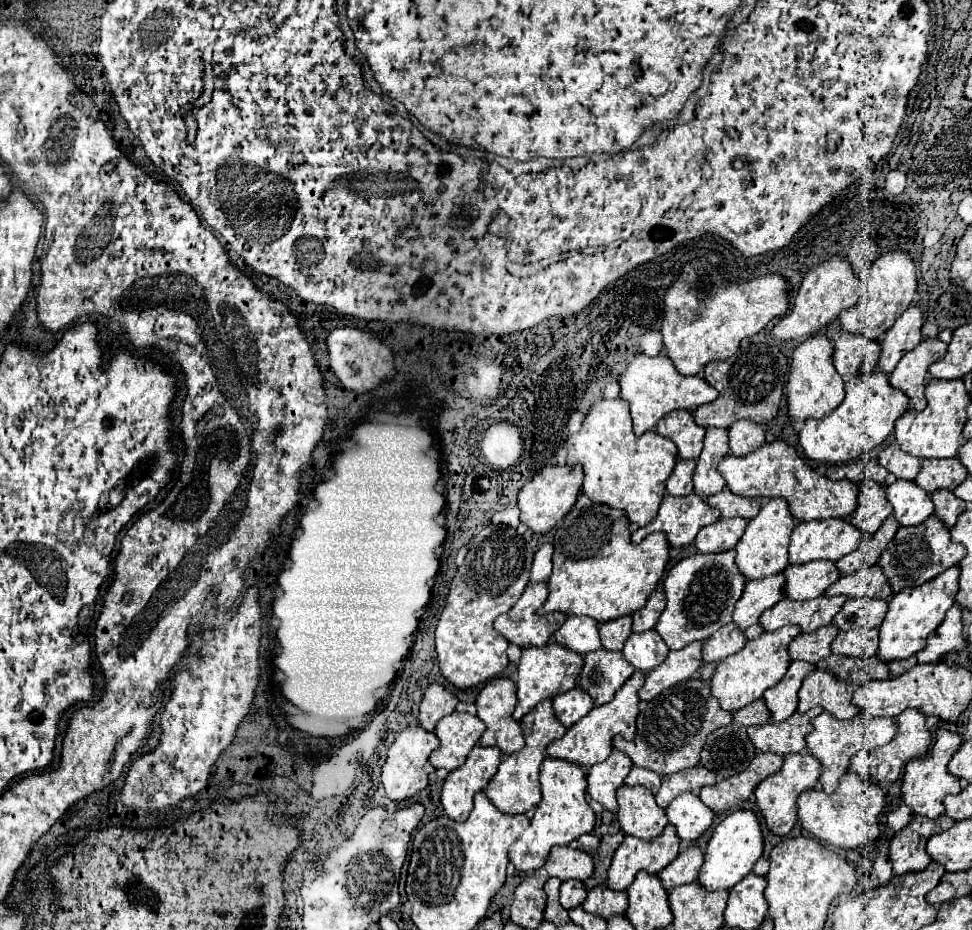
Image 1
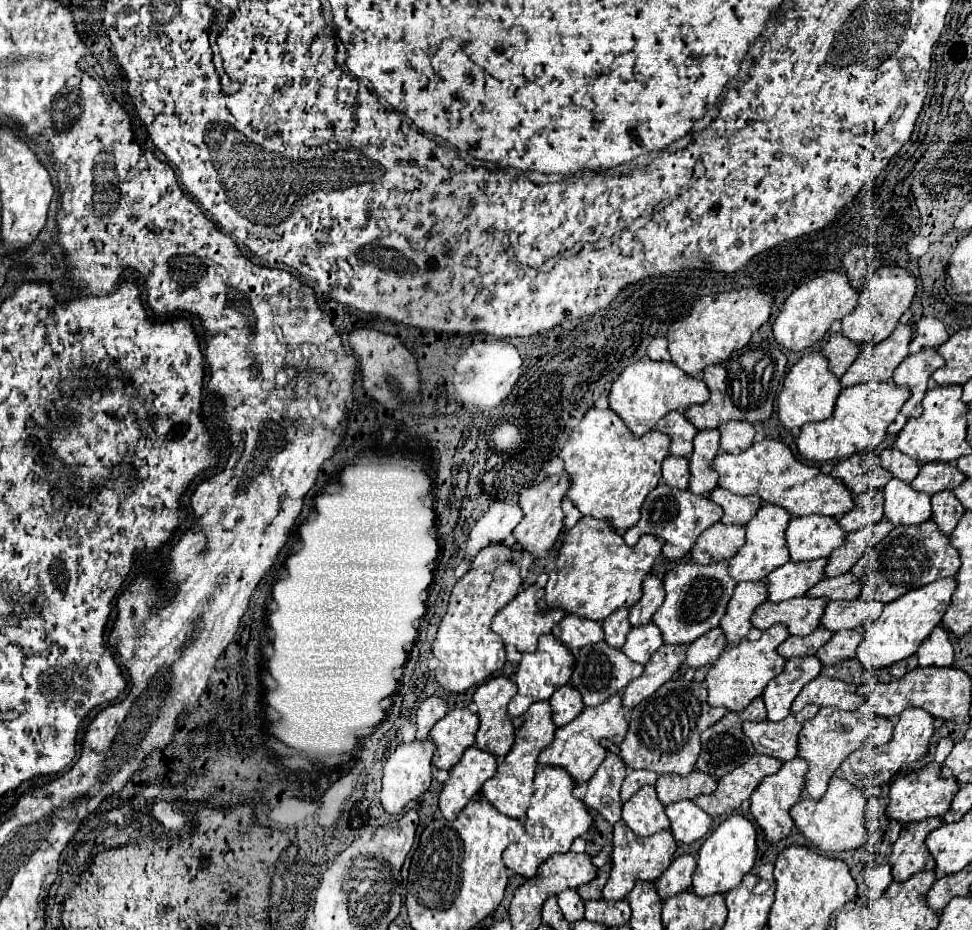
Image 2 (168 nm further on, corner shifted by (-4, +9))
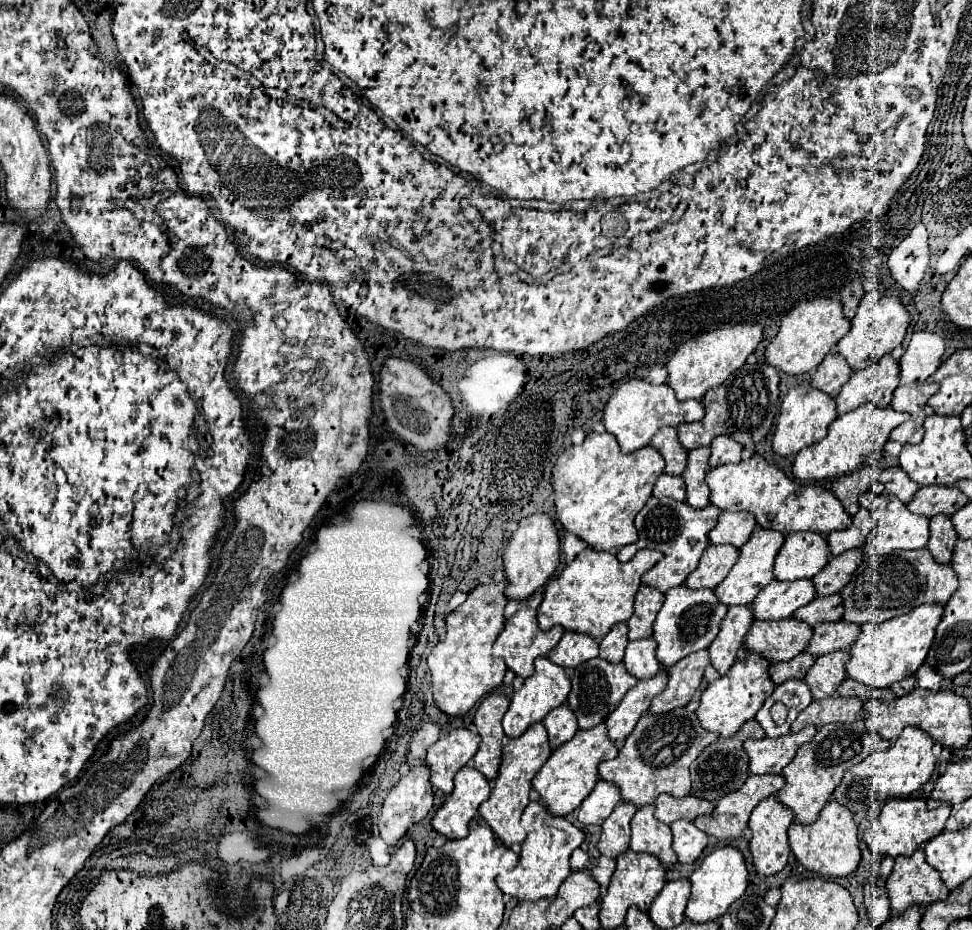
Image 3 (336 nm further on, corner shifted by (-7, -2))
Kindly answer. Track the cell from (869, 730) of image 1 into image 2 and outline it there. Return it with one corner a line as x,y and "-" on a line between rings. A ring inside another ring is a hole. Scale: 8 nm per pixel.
822,707
814,719
804,723
798,739
798,753
802,759
808,761
808,775
806,775
806,793
812,799
820,799
826,793
828,781
834,771
842,765
842,761
862,747
862,743
874,737
874,745
884,745
894,731
894,723
886,717
878,717
874,713
856,711
840,711
836,707

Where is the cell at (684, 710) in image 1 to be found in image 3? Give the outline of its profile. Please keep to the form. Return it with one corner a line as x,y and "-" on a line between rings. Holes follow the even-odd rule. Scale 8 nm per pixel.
675,708
671,714
661,714
659,718
645,714
639,718
618,756
599,764
599,776
601,780
619,788
621,802
633,804
637,808
653,804
659,794
683,798
691,792
691,762
717,738
717,734
703,730
695,718
695,712
689,712
687,708

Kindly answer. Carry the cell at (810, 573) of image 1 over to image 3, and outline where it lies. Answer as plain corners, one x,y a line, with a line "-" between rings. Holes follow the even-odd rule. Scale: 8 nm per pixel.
773,580
755,596
755,602
751,602
751,612
755,620
783,620
813,598
815,586
811,580

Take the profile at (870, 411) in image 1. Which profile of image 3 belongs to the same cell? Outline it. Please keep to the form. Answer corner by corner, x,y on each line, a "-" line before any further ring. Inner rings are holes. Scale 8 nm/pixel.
873,404
859,406
857,410
835,418
829,426
829,434
821,442
803,448
795,456
793,476
799,480
813,482
813,480
825,480
825,478
849,474
849,472
857,470
869,456
879,458
891,430
897,428
899,424
903,424
905,420
909,420
909,414
897,412
891,406
887,406
887,408
877,408

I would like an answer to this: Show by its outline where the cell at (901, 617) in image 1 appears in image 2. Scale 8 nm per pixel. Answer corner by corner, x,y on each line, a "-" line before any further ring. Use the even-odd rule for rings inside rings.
938,579
924,587
918,587
914,591
908,591
900,599
888,603
882,611
882,615
866,625
864,639
856,651
856,657
862,661
862,665
870,671
878,667
890,667
896,661
908,659
914,655
920,647
920,643
930,635
930,631
942,621
944,611
948,609
948,603
956,591
956,579

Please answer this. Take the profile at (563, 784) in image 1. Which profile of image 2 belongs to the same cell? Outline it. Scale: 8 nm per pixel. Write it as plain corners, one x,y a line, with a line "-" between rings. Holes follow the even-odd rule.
544,765
536,773
534,797
526,813
528,819
524,823
526,835
518,843
510,845
502,855
504,865
508,869
524,877
534,877
542,861
546,861
554,853
566,853
576,837
582,837
584,833
588,833
588,829
592,827
592,815
584,805
584,801
574,797
574,787
576,787
576,781
572,779
572,775
568,775
568,771
564,771
564,767

